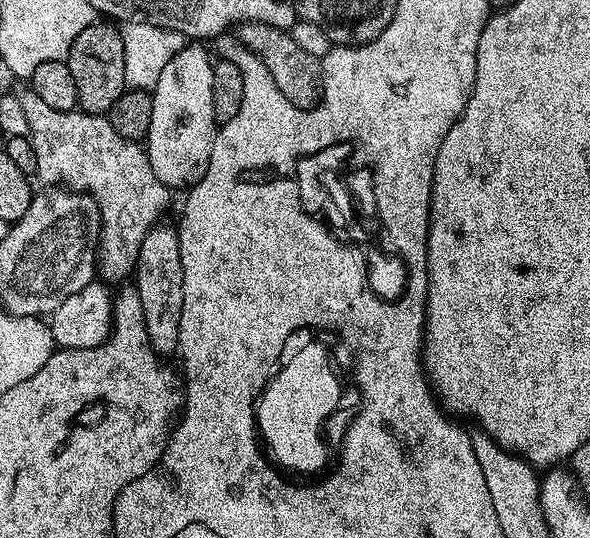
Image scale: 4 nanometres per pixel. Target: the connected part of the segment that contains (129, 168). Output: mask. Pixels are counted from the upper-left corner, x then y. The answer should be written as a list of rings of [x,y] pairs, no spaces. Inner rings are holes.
[[[29,89],[19,90],[17,96],[28,116],[28,138],[36,153],[36,179],[42,185],[57,185],[94,197],[102,214],[98,271],[110,285],[129,280],[137,268],[144,237],[161,220],[158,218],[170,203],[171,188],[164,186],[160,177],[152,173],[145,150],[135,140],[120,137],[106,115],[89,115],[81,109],[52,109]]]

